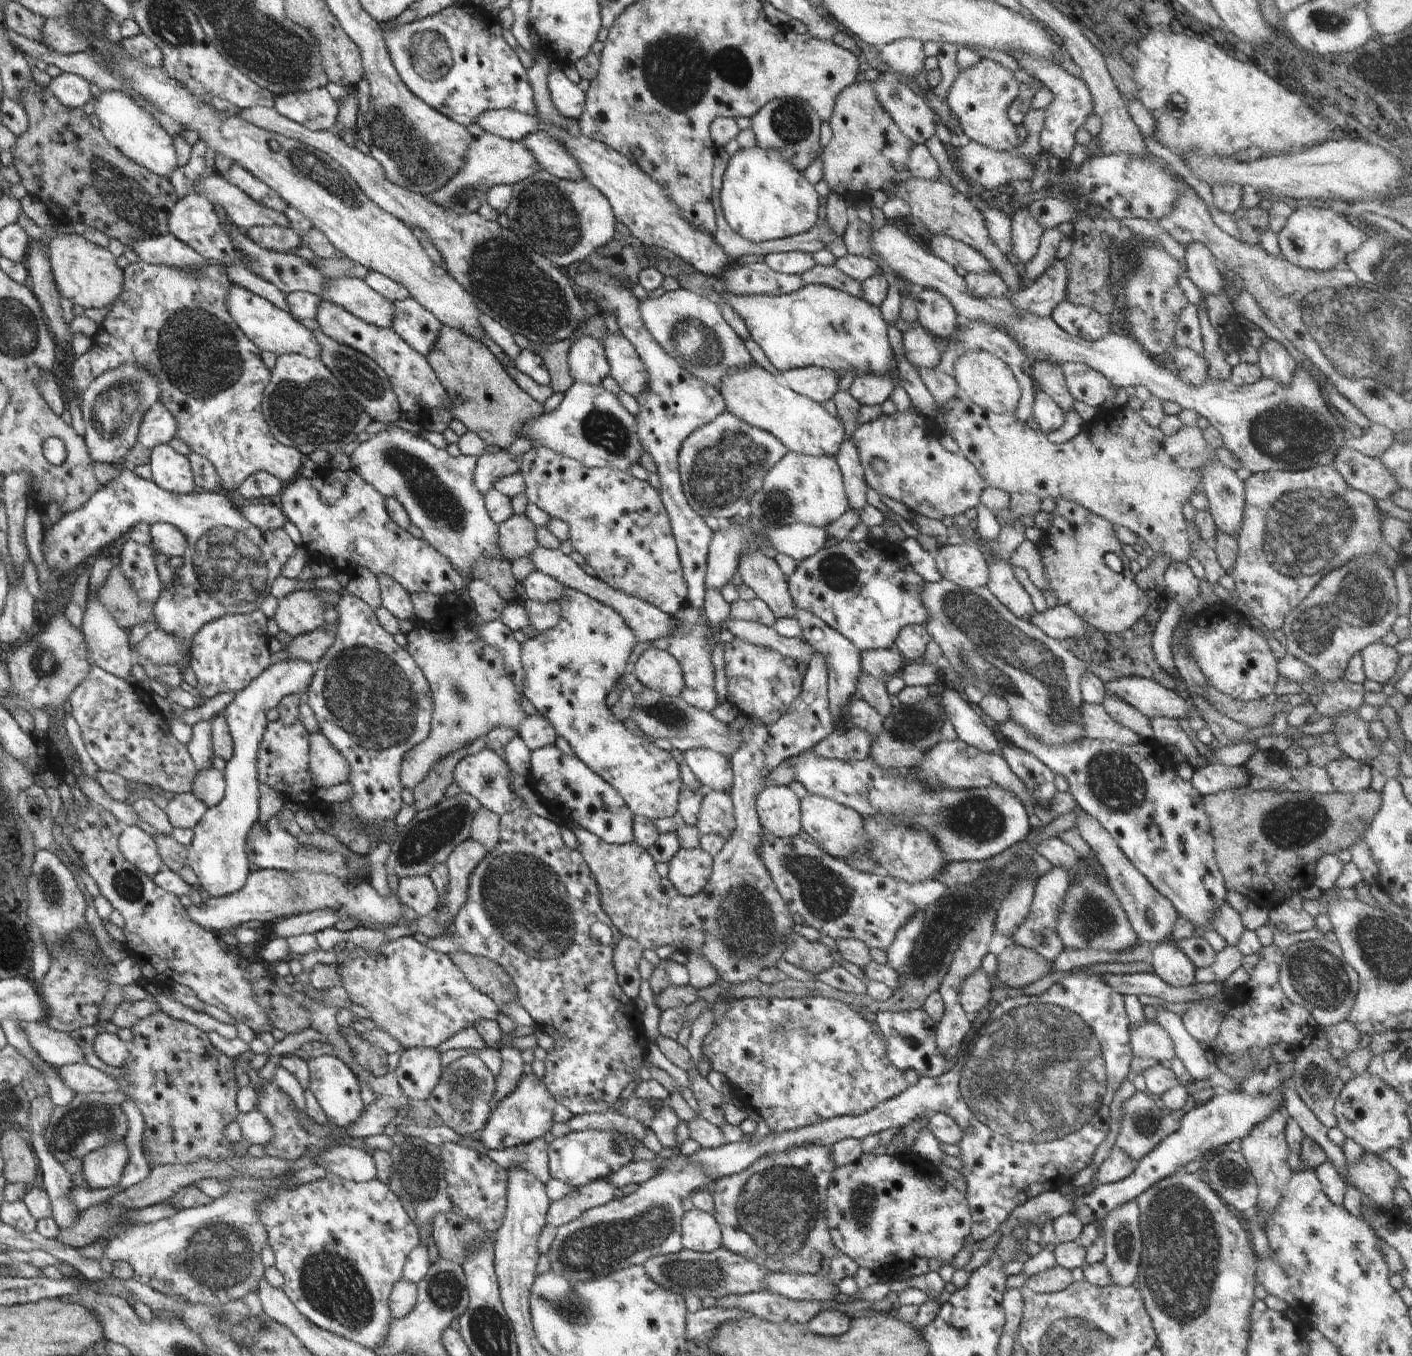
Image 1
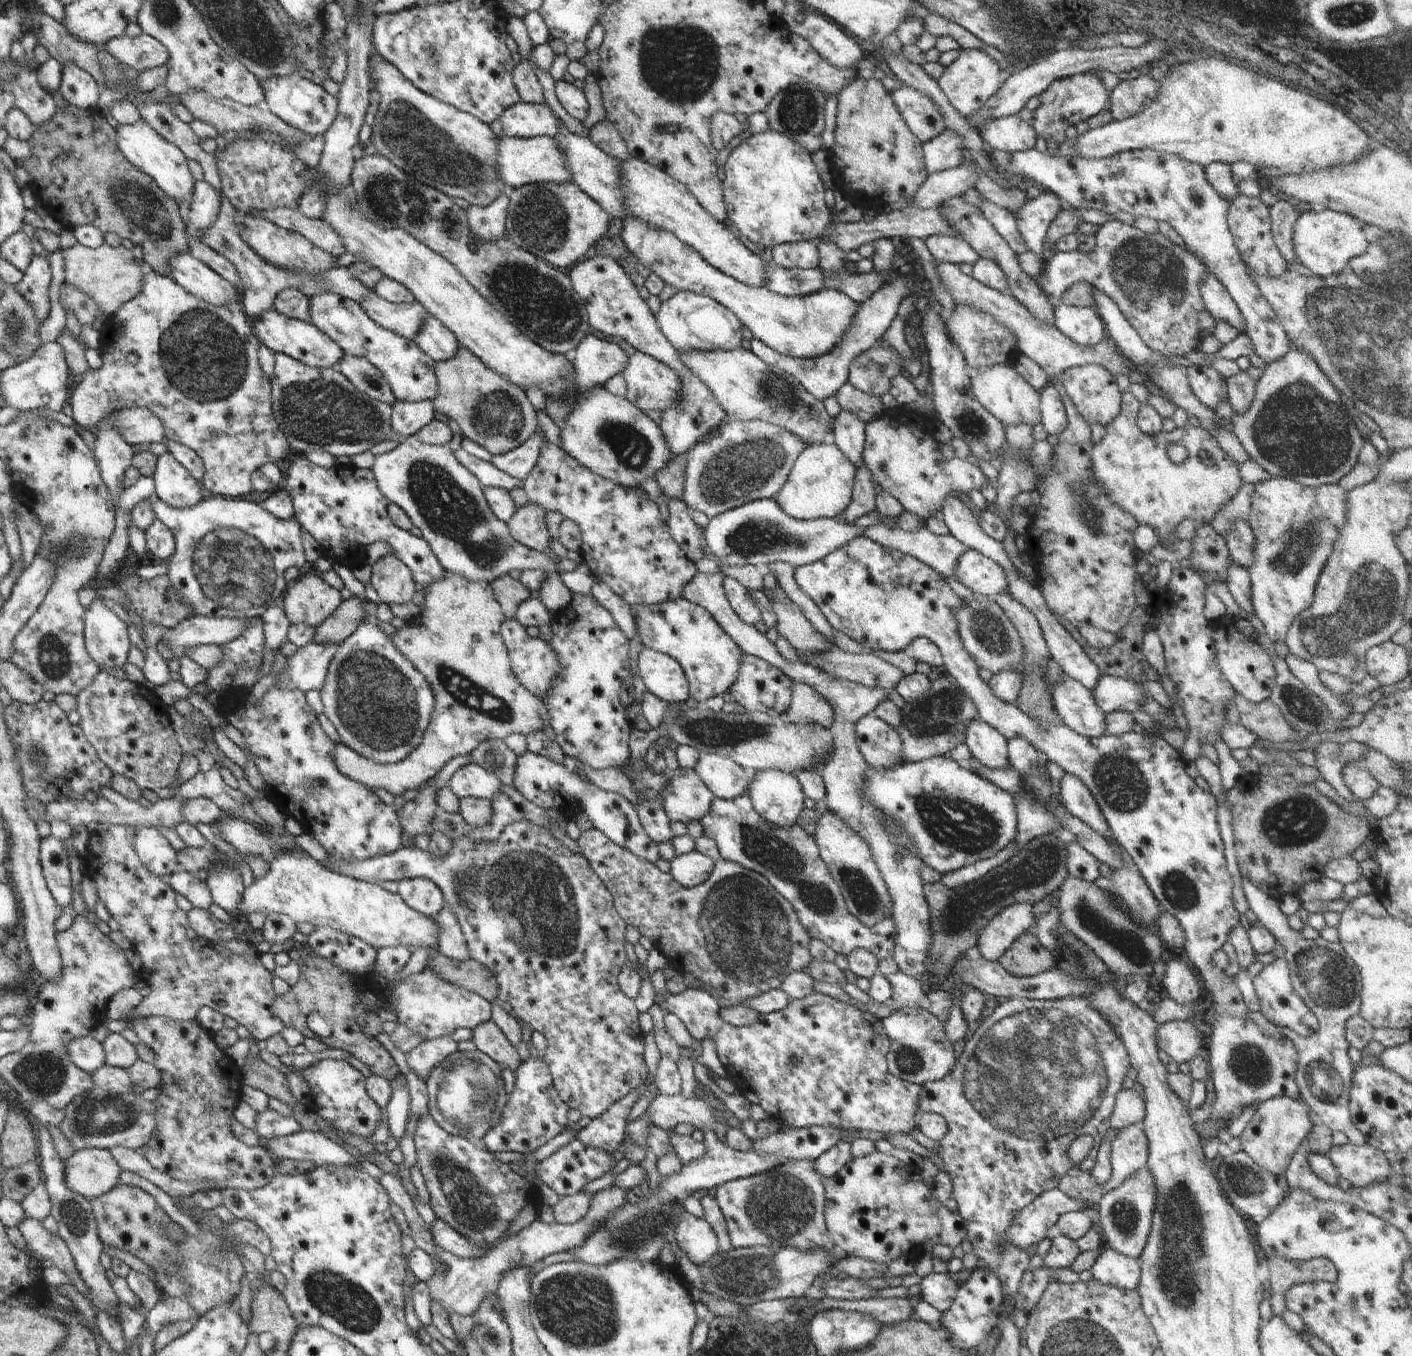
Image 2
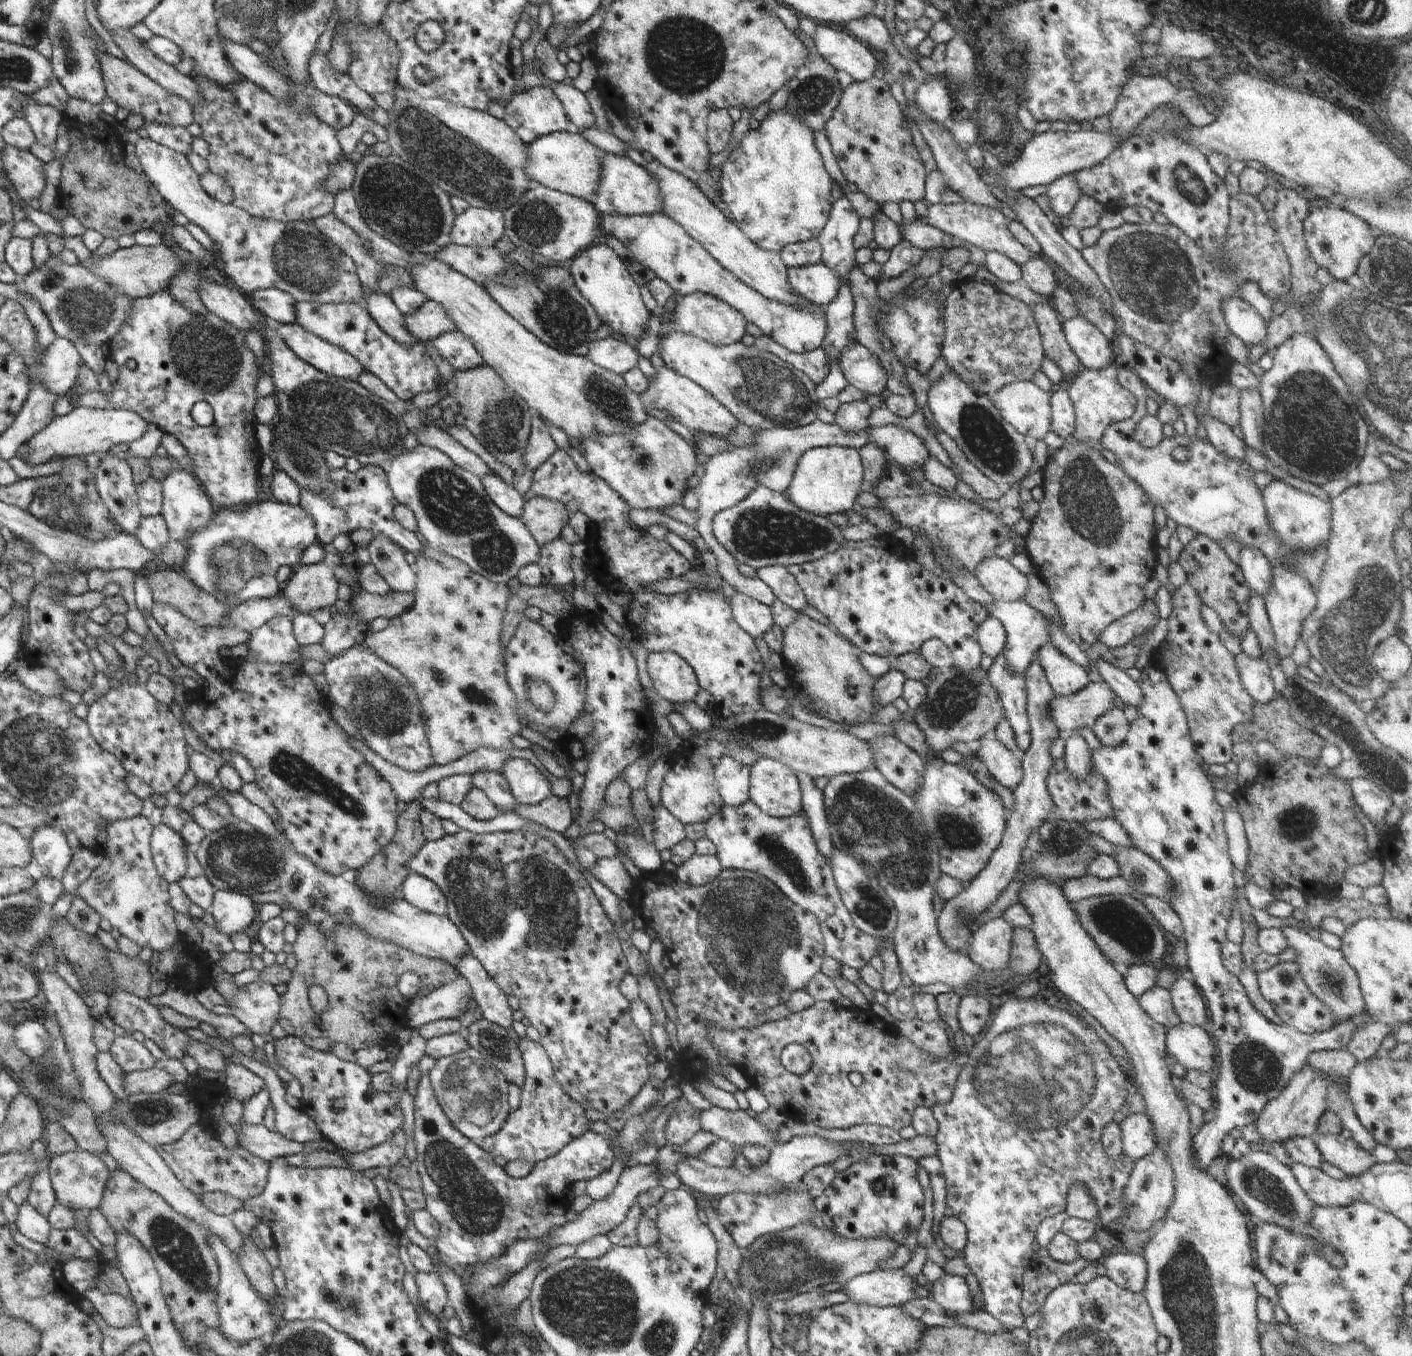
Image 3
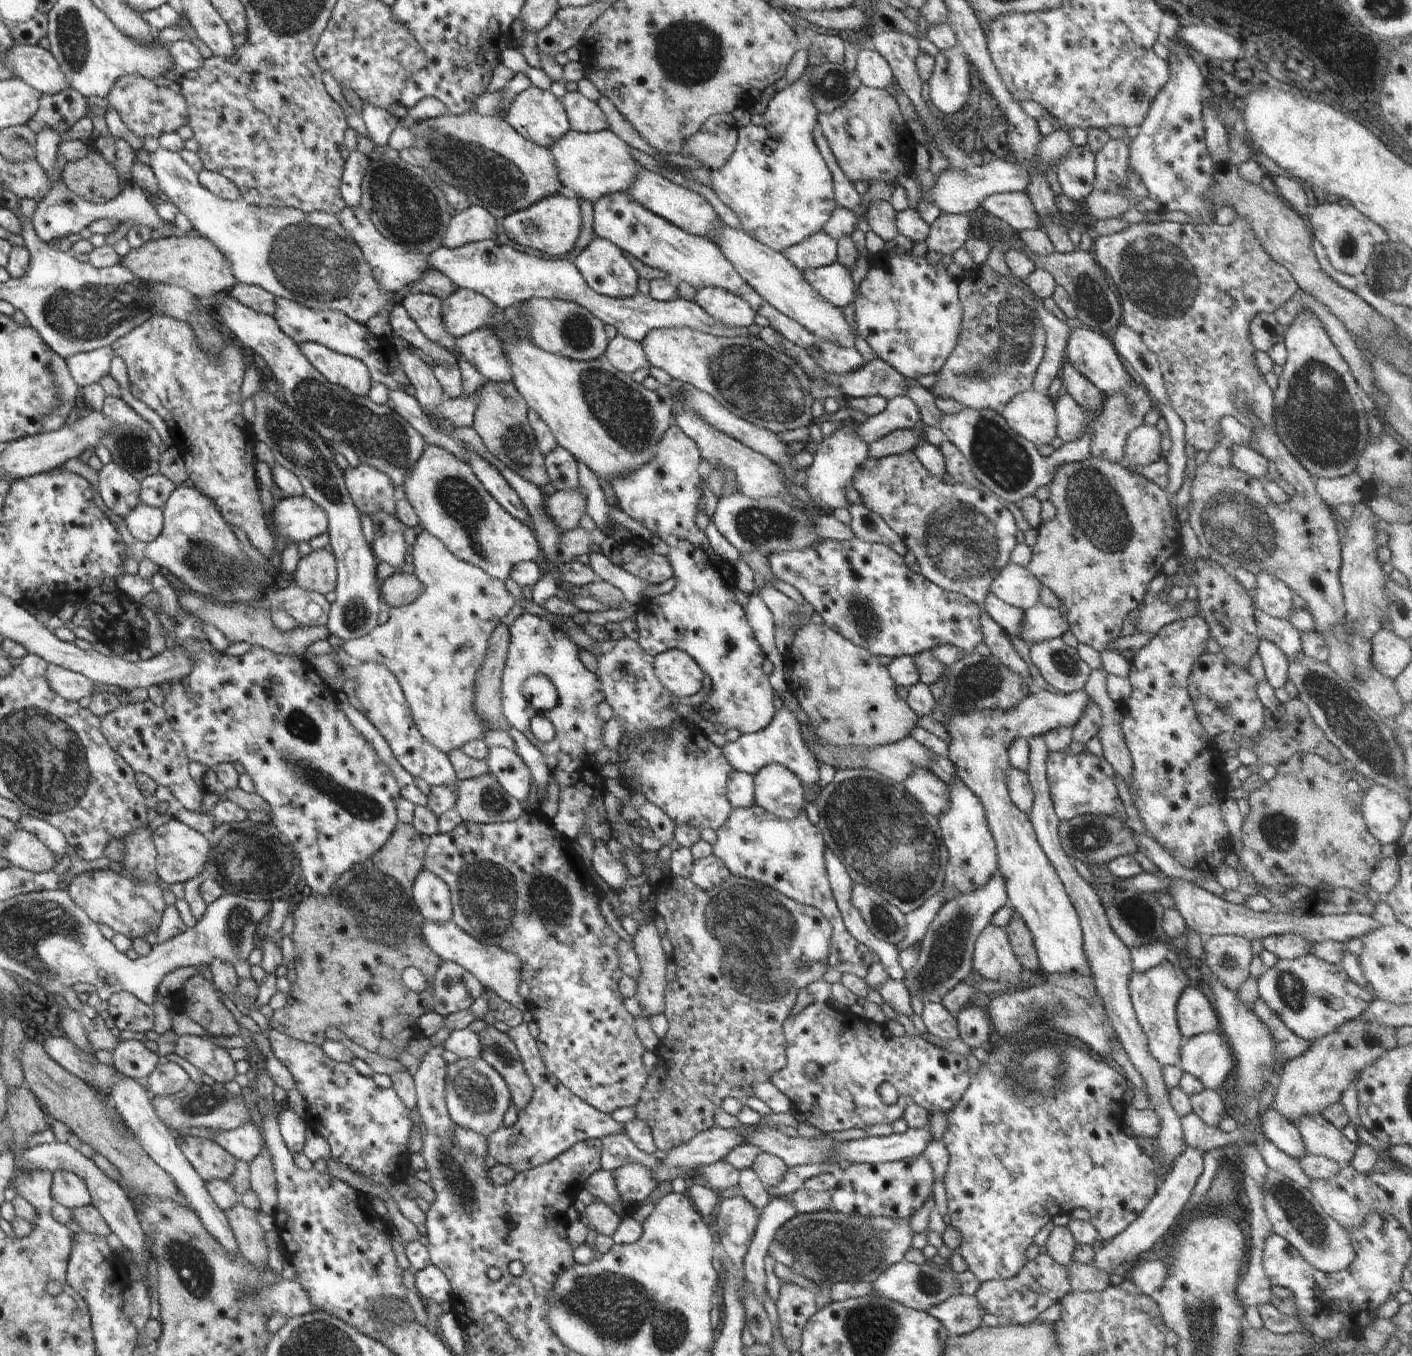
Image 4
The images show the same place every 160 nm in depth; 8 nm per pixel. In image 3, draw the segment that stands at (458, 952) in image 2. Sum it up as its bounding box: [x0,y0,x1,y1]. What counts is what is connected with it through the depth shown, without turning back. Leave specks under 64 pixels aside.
[455,954,514,1029]

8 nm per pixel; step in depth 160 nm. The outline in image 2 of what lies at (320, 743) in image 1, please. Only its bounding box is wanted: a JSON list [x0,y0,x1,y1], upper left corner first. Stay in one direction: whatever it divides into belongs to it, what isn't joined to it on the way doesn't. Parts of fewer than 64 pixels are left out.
[332,570,550,795]

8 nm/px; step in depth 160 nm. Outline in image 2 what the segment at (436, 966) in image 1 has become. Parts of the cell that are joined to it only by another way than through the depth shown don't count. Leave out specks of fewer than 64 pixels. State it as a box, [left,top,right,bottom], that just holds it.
[387,967,492,1041]

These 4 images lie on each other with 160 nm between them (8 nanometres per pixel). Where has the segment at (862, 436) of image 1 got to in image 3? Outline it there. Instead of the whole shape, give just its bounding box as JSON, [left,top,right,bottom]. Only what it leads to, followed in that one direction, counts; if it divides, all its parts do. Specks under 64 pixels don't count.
[868,425,930,476]

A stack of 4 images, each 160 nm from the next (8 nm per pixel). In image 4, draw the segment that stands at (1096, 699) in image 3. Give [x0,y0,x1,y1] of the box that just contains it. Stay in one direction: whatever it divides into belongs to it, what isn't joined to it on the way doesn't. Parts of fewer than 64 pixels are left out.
[942,689,1092,977]

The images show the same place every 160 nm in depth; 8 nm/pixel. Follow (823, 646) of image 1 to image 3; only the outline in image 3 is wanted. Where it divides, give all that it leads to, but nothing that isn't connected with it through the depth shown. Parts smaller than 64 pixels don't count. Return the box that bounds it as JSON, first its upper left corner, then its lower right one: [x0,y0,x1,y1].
[755,565,809,613]

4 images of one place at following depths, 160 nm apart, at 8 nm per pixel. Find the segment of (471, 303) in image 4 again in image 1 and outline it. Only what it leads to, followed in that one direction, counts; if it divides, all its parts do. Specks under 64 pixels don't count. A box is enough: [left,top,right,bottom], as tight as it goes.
[318,278,394,326]

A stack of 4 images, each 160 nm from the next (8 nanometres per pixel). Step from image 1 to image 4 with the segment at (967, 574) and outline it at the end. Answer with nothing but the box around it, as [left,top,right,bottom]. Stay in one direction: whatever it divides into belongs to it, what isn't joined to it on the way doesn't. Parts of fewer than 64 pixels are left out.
[990,562,1041,611]

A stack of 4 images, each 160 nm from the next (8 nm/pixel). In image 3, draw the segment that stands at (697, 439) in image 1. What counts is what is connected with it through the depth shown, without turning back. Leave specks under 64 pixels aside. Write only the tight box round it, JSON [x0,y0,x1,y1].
[693,419,870,605]

